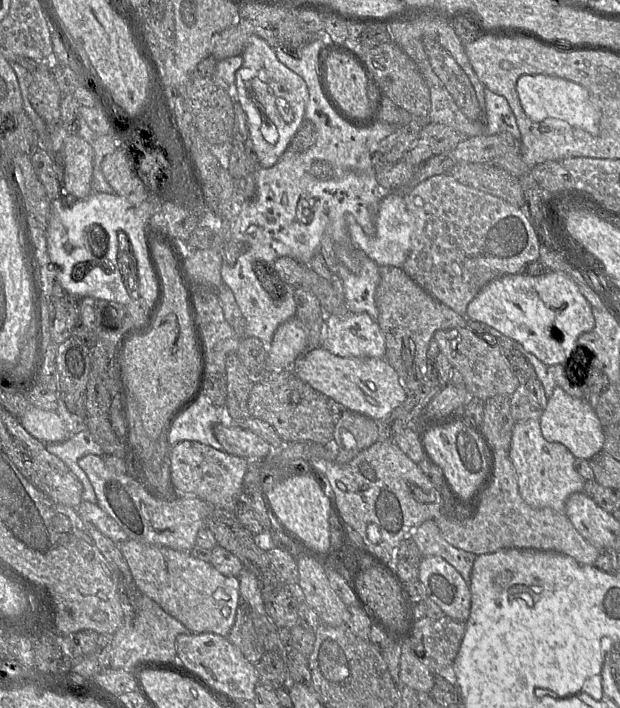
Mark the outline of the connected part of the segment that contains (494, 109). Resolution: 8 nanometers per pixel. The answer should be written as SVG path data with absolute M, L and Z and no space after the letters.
M484 88L484 99L487 117L487 126L482 135L494 135L508 132L516 140L520 140L520 131L515 116L507 100L487 88Z

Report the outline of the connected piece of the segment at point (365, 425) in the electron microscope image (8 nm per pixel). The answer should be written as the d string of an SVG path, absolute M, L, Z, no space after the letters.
M347 410L341 414L333 432L338 447L336 462L350 462L359 452L377 442L378 437L378 421Z

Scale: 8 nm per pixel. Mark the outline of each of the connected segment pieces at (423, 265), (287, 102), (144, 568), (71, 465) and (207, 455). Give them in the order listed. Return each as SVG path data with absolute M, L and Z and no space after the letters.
M448 173L431 176L420 183L418 183L418 181L412 181L411 178L407 186L407 190L402 190L402 192L407 211L413 220L413 232L410 239L410 249L407 258L402 266L402 269L413 281L415 281L434 299L448 306L457 314L463 317L467 316L467 307L470 301L488 283L498 277L502 277L507 274L524 273L525 265L539 258L539 238L534 228L519 207L515 207L489 193L464 185L455 180Z
M258 36L249 37L241 56L243 63L235 74L238 100L248 119L258 166L270 168L288 149L304 119L308 88L304 79L282 64L274 49Z
M128 539L117 543L127 561L136 586L141 594L153 599L168 614L179 620L190 632L215 633L227 637L234 622L238 605L241 601L238 577L225 576L210 562L194 557L190 552L183 552L167 546Z
M88 430L70 436L62 442L44 443L46 450L60 458L83 486L83 500L97 503L94 488L86 473L78 465L81 457L87 454L104 456L101 447L93 439Z
M181 441L171 446L170 461L172 479L179 495L198 497L234 516L235 505L243 494L243 481L249 469L249 460L199 442Z

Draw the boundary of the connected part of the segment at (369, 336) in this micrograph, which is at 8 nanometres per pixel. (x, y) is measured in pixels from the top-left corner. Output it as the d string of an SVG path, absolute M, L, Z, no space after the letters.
M349 312L347 315L326 317L326 338L323 348L338 357L385 358L386 341L377 320L367 313Z

